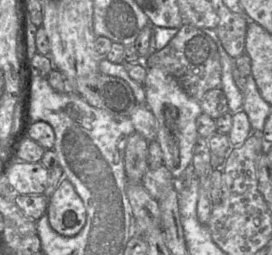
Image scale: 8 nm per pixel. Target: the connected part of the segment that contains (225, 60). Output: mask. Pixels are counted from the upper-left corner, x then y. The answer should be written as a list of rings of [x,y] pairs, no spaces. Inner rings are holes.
[[[212,28],[202,29],[206,34],[208,34],[218,47],[220,54],[221,65],[222,65],[222,77],[221,77],[221,88],[227,98],[229,112],[232,114],[243,111],[243,93],[238,89],[235,84],[232,69],[233,60],[224,49],[217,33],[211,30]]]

